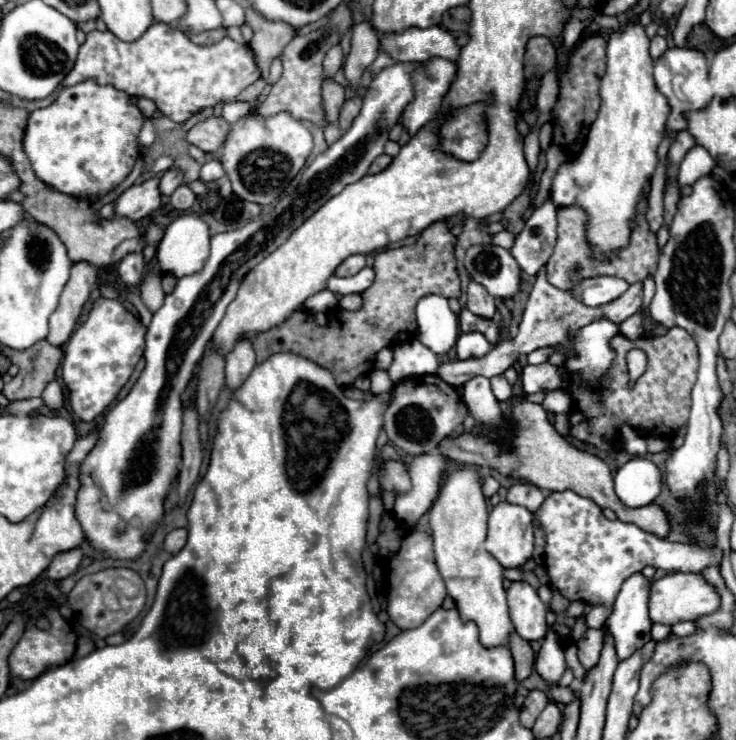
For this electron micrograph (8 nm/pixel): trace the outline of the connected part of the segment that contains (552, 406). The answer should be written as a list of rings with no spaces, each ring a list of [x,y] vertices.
[[[556,389],[556,391],[550,391],[542,403],[542,407],[550,413],[568,413],[570,407],[572,407],[572,397],[562,391],[562,389]]]

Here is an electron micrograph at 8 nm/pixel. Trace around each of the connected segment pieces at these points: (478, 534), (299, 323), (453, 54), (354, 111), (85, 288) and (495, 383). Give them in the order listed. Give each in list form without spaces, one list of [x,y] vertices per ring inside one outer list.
[[[466,469],[448,473],[438,499],[430,509],[430,529],[434,537],[438,571],[464,623],[474,621],[478,625],[480,643],[484,647],[510,647],[510,635],[514,633],[514,627],[508,617],[506,591],[502,587],[504,567],[500,567],[500,563],[484,549],[486,521],[488,509],[478,473]]]
[[[438,221],[426,227],[410,247],[384,249],[376,253],[374,283],[362,293],[362,307],[354,313],[334,313],[328,317],[326,325],[318,325],[314,315],[308,311],[294,311],[290,319],[286,319],[280,327],[270,329],[268,333],[256,335],[252,341],[256,351],[256,363],[264,363],[264,359],[274,353],[292,351],[300,357],[312,359],[316,365],[328,369],[338,387],[352,385],[358,377],[366,375],[374,367],[376,353],[382,347],[392,347],[394,343],[412,341],[416,337],[416,303],[426,295],[442,295],[446,299],[460,297],[460,279],[456,273],[454,261],[454,243],[456,237],[446,229],[444,221]]]
[[[438,25],[428,29],[410,27],[402,33],[380,35],[380,47],[394,61],[400,61],[400,63],[428,61],[432,57],[458,61],[458,55],[460,55],[460,47],[456,39]]]
[[[352,97],[344,103],[342,111],[340,111],[340,129],[348,131],[348,127],[352,127],[352,121],[356,119],[356,115],[360,113],[362,107],[362,99],[360,97]]]
[[[84,261],[74,263],[70,279],[60,295],[60,305],[50,317],[50,333],[46,337],[48,343],[52,343],[54,347],[62,347],[70,339],[82,313],[82,307],[88,301],[90,291],[94,287],[96,287],[96,267]]]
[[[496,375],[490,379],[492,383],[492,393],[498,401],[508,401],[512,397],[512,385],[506,381],[504,375]]]

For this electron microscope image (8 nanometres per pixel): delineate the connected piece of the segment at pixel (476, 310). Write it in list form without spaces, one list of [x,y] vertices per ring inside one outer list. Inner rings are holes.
[[[470,281],[470,285],[468,285],[468,309],[482,319],[492,319],[496,313],[496,303],[494,303],[494,297],[490,297],[484,291],[484,287]]]

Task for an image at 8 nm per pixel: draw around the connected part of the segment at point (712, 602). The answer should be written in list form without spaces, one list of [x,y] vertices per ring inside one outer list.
[[[668,573],[654,581],[650,589],[650,619],[654,623],[676,625],[680,621],[696,621],[720,609],[720,593],[698,573]]]

